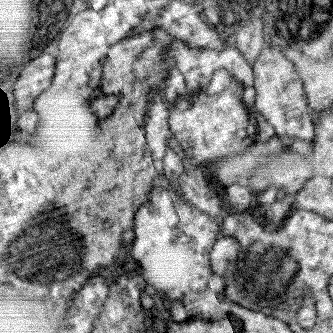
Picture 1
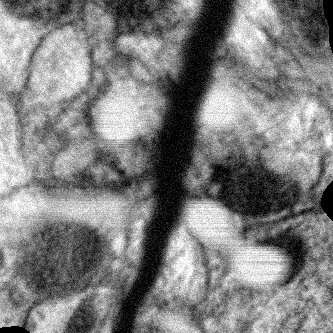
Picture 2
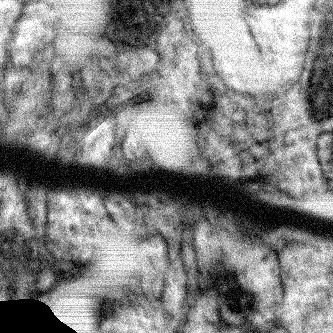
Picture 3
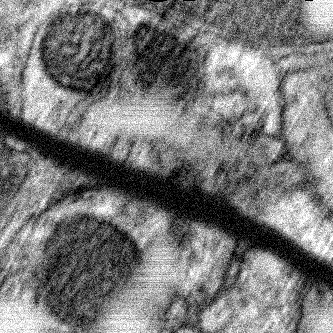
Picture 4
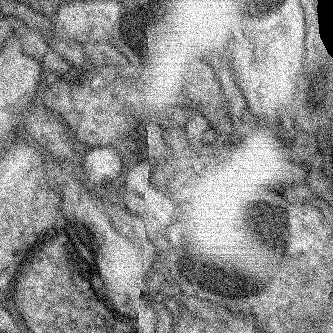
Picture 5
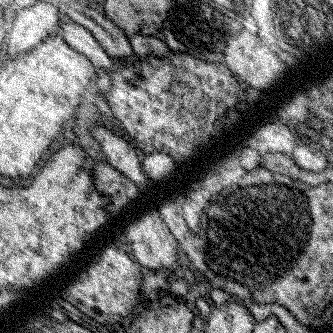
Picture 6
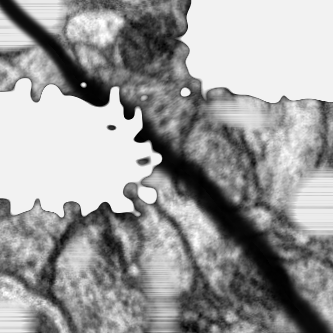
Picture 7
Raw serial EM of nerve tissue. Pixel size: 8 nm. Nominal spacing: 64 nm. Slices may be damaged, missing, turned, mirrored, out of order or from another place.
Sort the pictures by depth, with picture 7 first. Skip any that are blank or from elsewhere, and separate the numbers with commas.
7, 6, 5, 4, 3, 2, 1

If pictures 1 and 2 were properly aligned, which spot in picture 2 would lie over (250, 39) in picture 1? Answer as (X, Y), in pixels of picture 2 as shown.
(98, 20)

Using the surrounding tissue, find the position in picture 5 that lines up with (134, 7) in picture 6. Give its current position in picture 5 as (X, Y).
(85, 12)

